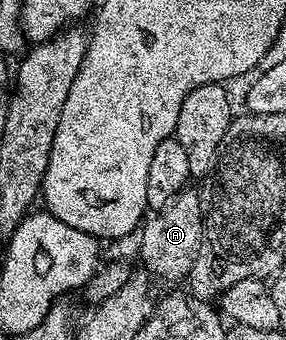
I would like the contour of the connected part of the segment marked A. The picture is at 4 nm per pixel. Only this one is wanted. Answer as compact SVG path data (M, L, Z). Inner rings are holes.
M187 187L178 193L174 202L157 210L154 217L147 216L141 226L143 231L143 247L141 256L147 257L146 269L158 281L182 281L189 278L194 261L200 251L202 242L202 218L204 201Z

